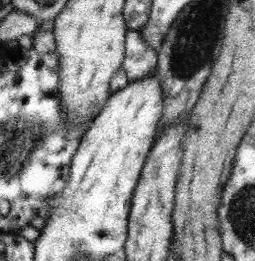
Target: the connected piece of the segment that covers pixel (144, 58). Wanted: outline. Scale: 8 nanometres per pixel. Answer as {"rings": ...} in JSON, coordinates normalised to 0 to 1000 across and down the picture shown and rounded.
{"rings":[[[514,115],[490,130],[486,218],[471,261],[490,272],[502,310],[561,307],[573,291],[604,276],[604,261],[612,261],[612,195],[561,165],[553,130],[541,119]]]}

